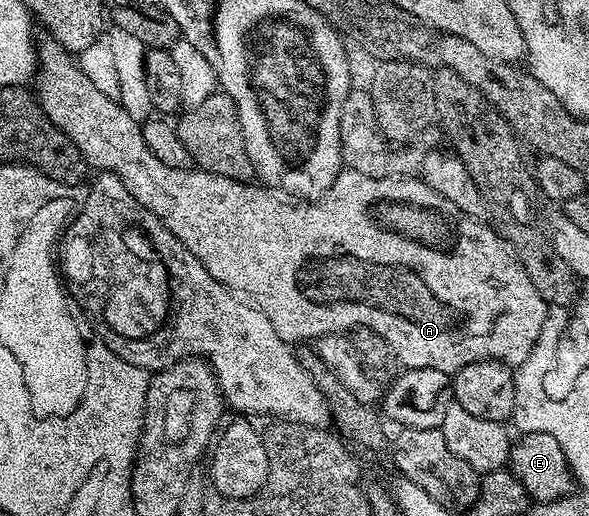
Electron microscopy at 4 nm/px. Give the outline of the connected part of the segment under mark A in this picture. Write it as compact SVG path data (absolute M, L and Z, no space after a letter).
M46 41L45 44L37 47L37 61L39 70L35 75L35 84L37 83L35 98L40 103L43 113L47 113L49 120L77 146L79 153L83 153L90 168L98 172L109 171L115 177L119 177L119 181L127 185L131 197L135 197L135 201L139 201L143 209L155 213L155 217L163 220L167 229L171 229L171 233L175 233L175 237L179 237L179 241L183 241L183 245L187 245L187 249L191 249L191 253L199 257L199 261L205 266L207 273L215 277L215 281L219 281L224 287L228 287L230 291L258 307L267 317L267 321L271 321L271 329L275 329L275 333L279 333L279 337L285 343L301 345L324 335L352 332L354 327L370 327L372 331L379 333L379 337L387 341L387 345L391 345L396 362L402 368L439 369L452 373L463 369L463 365L471 365L475 361L484 359L498 359L499 362L507 363L516 369L535 348L536 341L543 336L546 330L545 318L551 312L550 308L539 293L539 289L531 285L531 277L527 277L523 265L513 256L512 249L495 234L488 222L467 217L463 209L451 205L447 197L439 197L439 193L435 193L435 189L422 183L420 178L376 179L363 177L363 173L343 169L335 177L331 189L327 189L327 193L321 198L312 201L294 201L286 191L258 185L253 181L248 183L235 181L231 177L219 177L215 173L200 169L171 169L171 165L163 165L163 161L159 161L159 157L155 157L155 153L147 149L147 141L143 141L141 124L127 117L118 100L107 97L103 89L93 84L91 77L83 73L80 62L70 52L64 51L58 43Z

